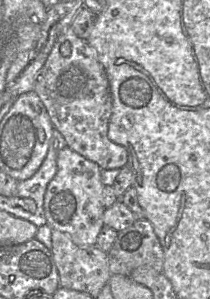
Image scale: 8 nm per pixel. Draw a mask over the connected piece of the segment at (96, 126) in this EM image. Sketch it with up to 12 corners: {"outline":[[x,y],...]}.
{"outline":[[69,27],[34,91],[67,146],[127,165],[108,138],[112,96],[96,52]]}

